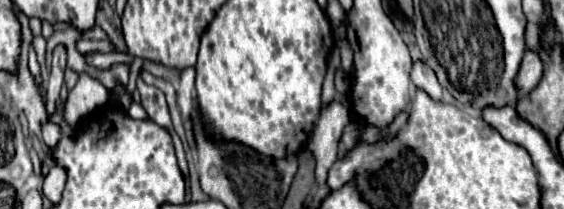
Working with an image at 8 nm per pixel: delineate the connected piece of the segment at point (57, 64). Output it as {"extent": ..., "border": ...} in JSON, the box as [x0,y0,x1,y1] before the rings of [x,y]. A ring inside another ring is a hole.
{"extent":[46,45,66,113],"border":[[[56,45],[54,49],[54,59],[50,67],[50,81],[46,87],[46,111],[54,113],[56,111],[56,101],[60,99],[60,87],[64,81],[64,69],[66,69],[66,47]]]}

